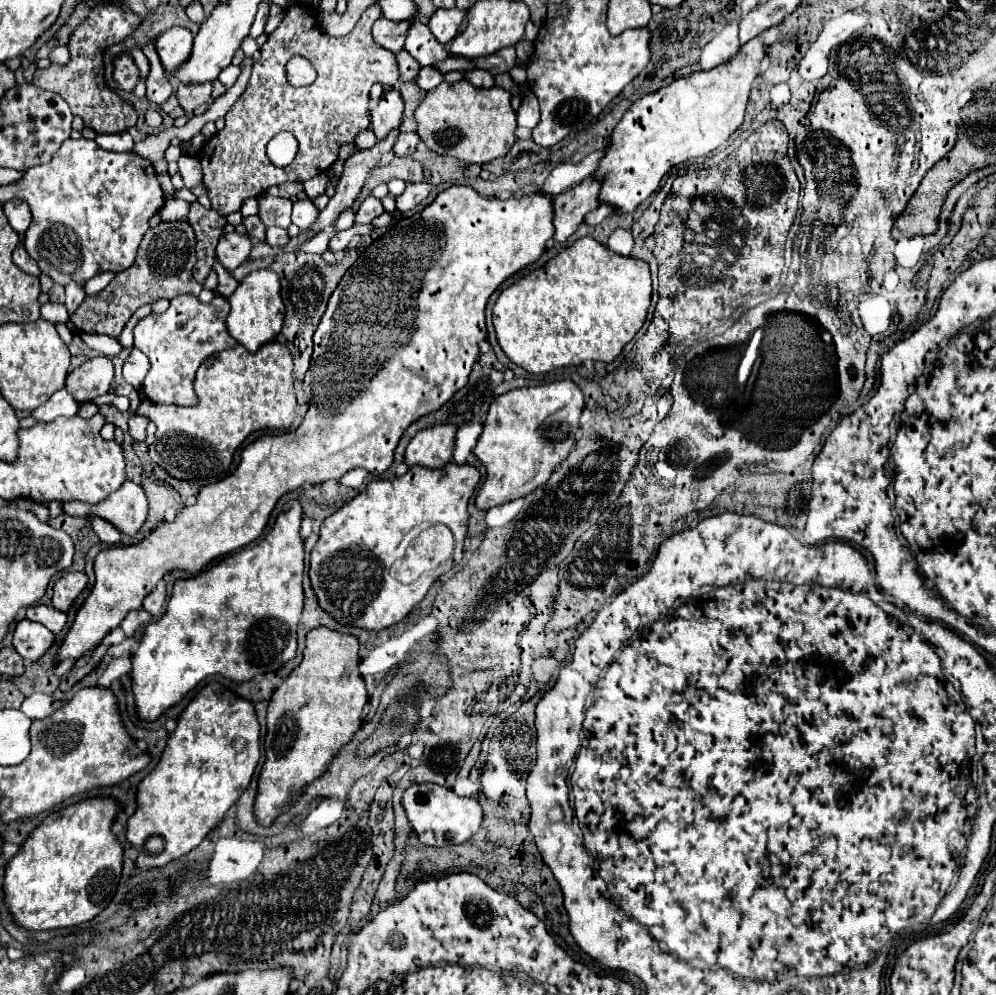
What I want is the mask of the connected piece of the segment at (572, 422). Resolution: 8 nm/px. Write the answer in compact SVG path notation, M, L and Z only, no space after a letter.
M554 381L544 383L538 387L524 387L524 389L512 389L504 395L498 395L490 409L488 417L484 421L484 431L478 439L478 445L474 449L476 457L484 463L488 477L482 485L482 489L476 495L476 507L478 509L490 509L520 497L526 497L532 489L540 487L544 481L550 479L556 465L560 465L566 455L570 453L572 445L576 443L576 431L578 431L578 419L584 409L584 393L574 381Z

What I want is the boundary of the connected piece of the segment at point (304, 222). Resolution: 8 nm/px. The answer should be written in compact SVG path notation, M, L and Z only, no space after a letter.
M298 199L294 203L294 211L292 211L292 223L298 225L302 231L312 227L316 223L320 215L320 209L312 203L312 199Z

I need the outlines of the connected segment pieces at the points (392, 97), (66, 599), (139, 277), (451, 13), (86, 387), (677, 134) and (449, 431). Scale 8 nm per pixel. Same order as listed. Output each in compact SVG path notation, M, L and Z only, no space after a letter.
M390 87L384 91L378 107L372 111L372 129L378 139L384 139L394 127L402 123L404 117L404 101L398 87Z
M66 573L60 577L54 585L54 595L52 595L52 605L60 611L68 611L72 601L84 591L88 583L86 573Z
M186 219L166 221L166 223L160 223L158 227L148 229L140 241L134 265L118 273L104 291L100 291L98 295L86 297L84 303L72 313L70 321L78 331L84 331L84 333L118 337L126 321L132 317L132 313L140 305L156 303L162 297L166 299L178 297L180 293L198 295L202 287L192 277L192 267L196 263L194 247L196 247L196 235L192 227L186 223Z
M436 9L436 13L428 21L428 27L434 33L434 37L442 45L446 45L456 37L462 19L464 19L464 11L460 9Z
M94 357L76 367L66 377L66 391L78 401L86 403L108 393L114 377L114 367L108 357Z
M758 35L726 63L676 79L656 93L638 99L616 125L608 153L596 169L596 177L604 179L600 201L610 203L620 213L632 213L658 189L660 179L674 165L692 157L704 157L724 145L744 123L752 83L766 55L766 43Z
M452 423L432 425L416 433L406 447L406 465L424 465L430 469L444 467L452 459L458 427Z

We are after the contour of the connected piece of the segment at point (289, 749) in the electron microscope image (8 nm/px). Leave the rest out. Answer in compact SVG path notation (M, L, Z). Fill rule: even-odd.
M316 627L308 631L302 663L274 691L268 705L268 731L264 739L266 763L258 779L258 797L254 803L262 825L270 825L302 793L306 783L320 777L334 753L360 729L368 691L358 671L358 649L358 637Z

